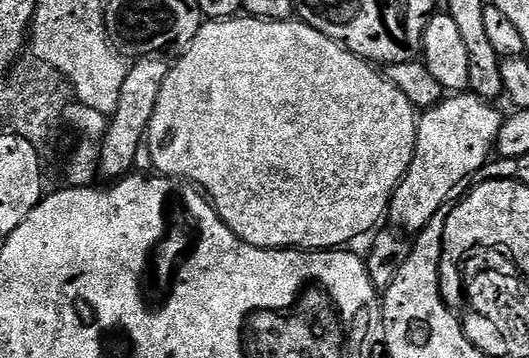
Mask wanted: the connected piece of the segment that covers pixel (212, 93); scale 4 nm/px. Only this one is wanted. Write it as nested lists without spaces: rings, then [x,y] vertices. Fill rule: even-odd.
[[[237,16],[235,18],[221,18],[219,20],[208,20],[200,27],[200,31],[194,36],[194,40],[183,51],[184,54],[175,63],[171,63],[168,75],[164,77],[162,84],[162,92],[158,92],[158,105],[154,108],[154,116],[148,125],[148,137],[146,144],[150,148],[150,160],[152,161],[152,170],[157,175],[172,178],[185,178],[188,182],[197,182],[203,193],[207,195],[220,219],[224,221],[230,228],[230,232],[234,232],[236,237],[240,238],[246,244],[257,246],[263,250],[335,250],[337,248],[347,247],[348,242],[352,242],[355,238],[371,235],[373,231],[381,225],[382,219],[387,215],[388,206],[392,203],[392,193],[398,188],[398,184],[404,179],[404,174],[410,168],[410,160],[414,156],[414,148],[416,147],[416,123],[418,121],[418,111],[416,107],[410,104],[410,100],[406,100],[406,96],[402,96],[402,92],[398,92],[398,88],[394,88],[394,84],[390,84],[390,80],[383,73],[380,74],[375,65],[365,62],[356,54],[351,54],[345,46],[341,46],[339,42],[330,40],[330,36],[326,36],[322,32],[318,32],[314,28],[310,28],[304,22],[299,20],[269,20],[266,18],[254,18],[251,16]]]

